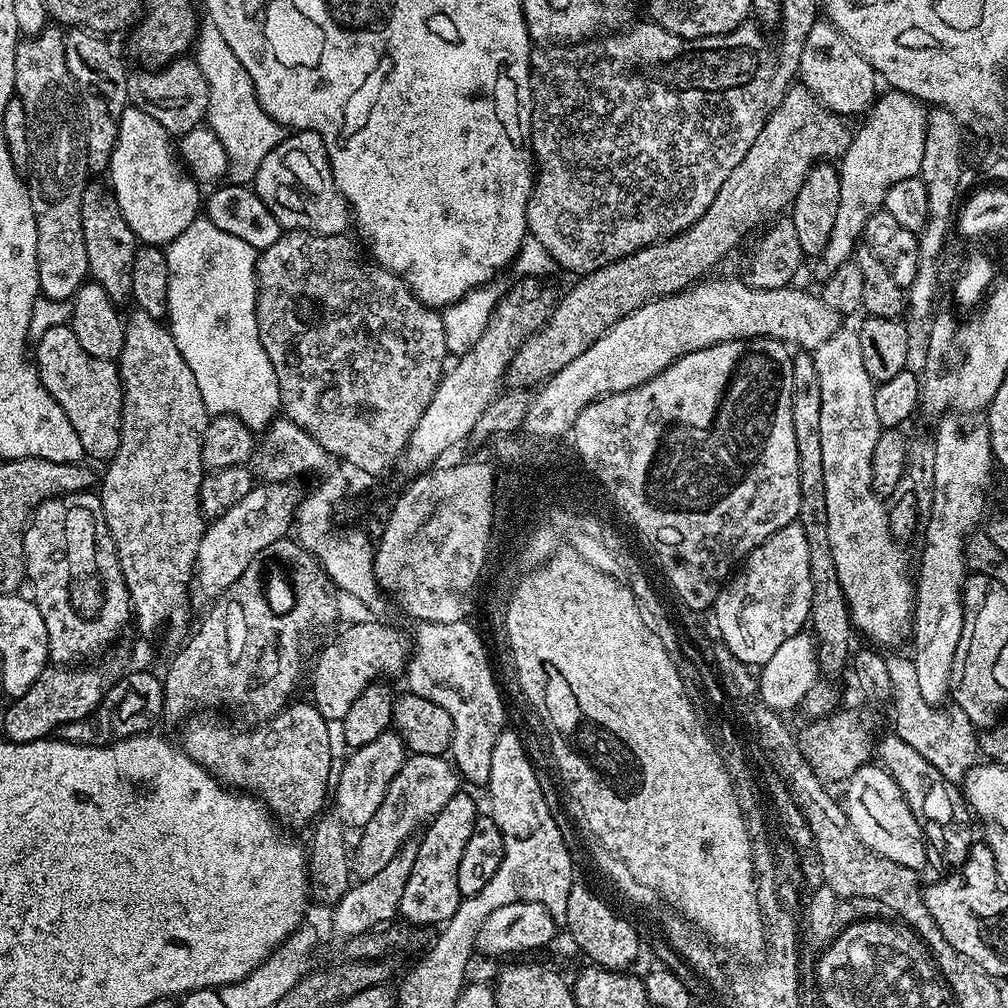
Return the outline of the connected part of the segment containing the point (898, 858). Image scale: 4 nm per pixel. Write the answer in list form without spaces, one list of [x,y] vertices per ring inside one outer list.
[[[864,764],[846,782],[845,812],[848,823],[868,849],[892,862],[923,871],[928,855],[927,840],[919,815],[911,808],[900,784],[878,764]]]

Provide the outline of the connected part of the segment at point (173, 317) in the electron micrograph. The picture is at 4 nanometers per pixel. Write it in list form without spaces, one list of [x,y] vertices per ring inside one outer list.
[[[197,218],[167,245],[168,307],[166,324],[174,342],[198,382],[198,394],[212,416],[236,416],[253,433],[267,429],[281,411],[280,387],[274,366],[262,346],[256,317],[256,262],[257,249],[226,230],[218,230],[214,222]]]

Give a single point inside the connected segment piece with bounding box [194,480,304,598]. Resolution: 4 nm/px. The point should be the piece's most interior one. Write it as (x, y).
(263, 517)

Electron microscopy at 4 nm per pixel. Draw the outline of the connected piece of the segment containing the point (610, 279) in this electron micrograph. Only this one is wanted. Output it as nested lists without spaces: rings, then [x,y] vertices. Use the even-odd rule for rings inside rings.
[[[796,82],[787,88],[784,92],[784,97],[782,102],[778,102],[778,106],[771,114],[768,116],[768,121],[762,126],[762,130],[758,134],[758,138],[754,138],[754,146],[750,146],[750,150],[746,150],[746,158],[742,158],[742,162],[738,162],[738,166],[734,166],[734,170],[730,170],[730,178],[726,178],[726,182],[722,182],[722,190],[718,190],[718,194],[714,194],[714,202],[710,202],[710,206],[706,210],[706,214],[698,220],[698,222],[691,224],[685,232],[679,232],[677,236],[672,236],[668,240],[660,240],[657,244],[651,244],[646,246],[642,250],[638,250],[634,254],[630,254],[626,258],[621,260],[615,260],[610,262],[606,266],[602,266],[596,272],[590,272],[579,277],[580,280],[568,293],[561,295],[559,297],[558,303],[552,310],[552,315],[548,317],[548,321],[543,324],[535,334],[533,334],[527,342],[521,344],[520,348],[514,354],[514,358],[510,362],[508,367],[508,375],[506,377],[506,384],[509,389],[512,390],[532,390],[537,386],[544,383],[545,380],[550,379],[554,374],[558,374],[562,370],[562,366],[570,366],[570,362],[574,362],[574,358],[578,358],[578,354],[585,352],[590,346],[594,346],[594,342],[598,342],[598,338],[602,338],[602,334],[606,334],[610,329],[612,329],[618,321],[622,318],[626,318],[634,310],[638,310],[642,306],[646,306],[651,300],[659,300],[666,296],[672,296],[675,292],[682,292],[686,288],[692,287],[693,284],[697,283],[705,274],[708,272],[740,239],[743,238],[744,232],[751,230],[755,224],[760,224],[763,220],[771,218],[776,218],[781,215],[780,212],[789,207],[793,198],[798,194],[798,190],[802,186],[802,182],[806,178],[806,174],[811,168],[821,162],[832,162],[837,158],[844,155],[844,151],[850,146],[854,132],[850,127],[848,129],[849,121],[843,116],[837,116],[836,113],[830,111],[828,107],[820,102],[819,96],[812,93],[809,88],[805,88],[803,83]]]

